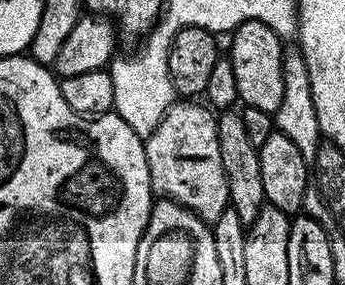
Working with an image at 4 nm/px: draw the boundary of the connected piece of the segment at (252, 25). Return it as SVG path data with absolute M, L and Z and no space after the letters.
M244 21L239 28L233 30L228 41L227 60L235 71L235 87L240 104L251 109L267 111L270 115L275 114L283 100L283 63L286 50L283 38L271 31L267 23Z

